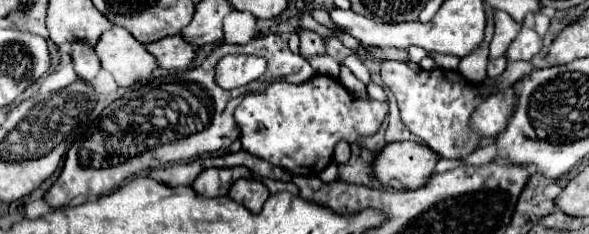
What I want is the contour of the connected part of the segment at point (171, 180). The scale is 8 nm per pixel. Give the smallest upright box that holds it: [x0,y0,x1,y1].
[149,159,203,187]

